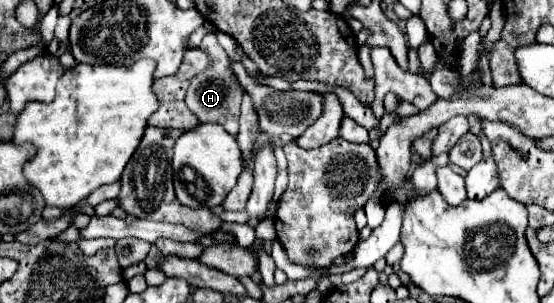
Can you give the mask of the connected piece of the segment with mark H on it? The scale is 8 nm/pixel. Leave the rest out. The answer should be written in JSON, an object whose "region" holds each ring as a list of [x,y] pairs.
{"region":[[[206,34],[206,36],[202,38],[200,48],[210,54],[214,66],[208,68],[208,72],[196,76],[196,78],[190,82],[190,88],[188,88],[188,92],[186,92],[186,104],[188,104],[188,108],[200,118],[200,122],[218,122],[218,124],[222,124],[232,136],[236,136],[236,132],[238,132],[238,116],[240,116],[240,102],[242,102],[242,96],[244,96],[244,88],[240,86],[240,82],[236,80],[234,72],[230,70],[228,54],[226,54],[224,48],[218,44],[218,40],[216,40],[214,34]]]}

